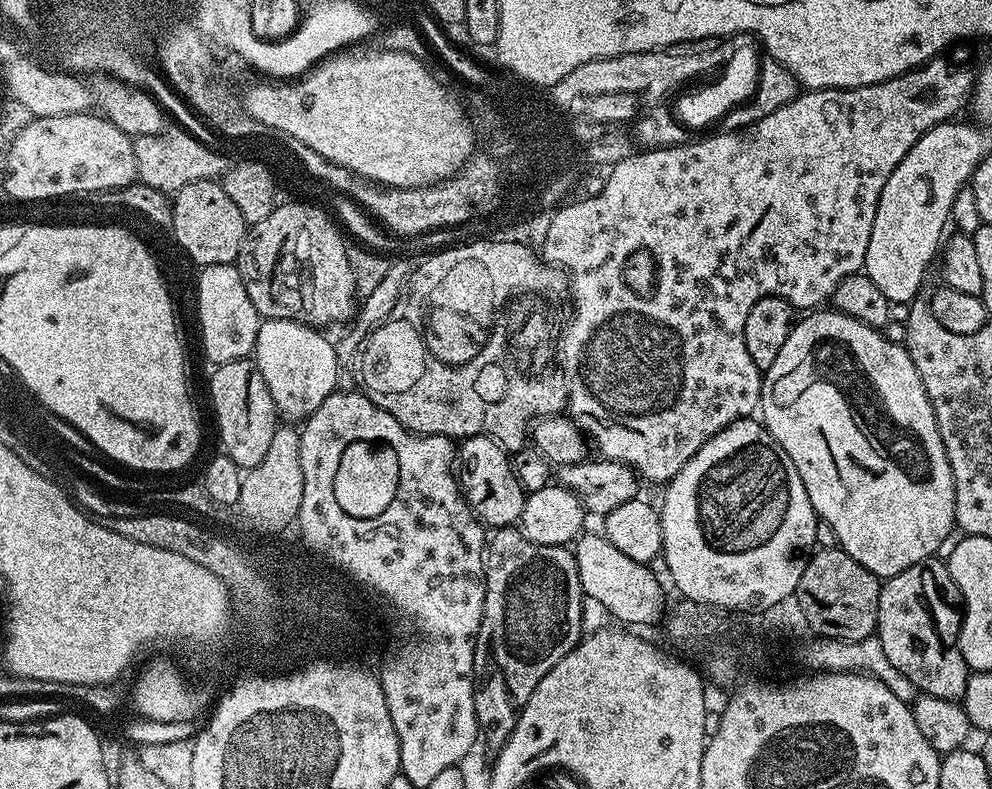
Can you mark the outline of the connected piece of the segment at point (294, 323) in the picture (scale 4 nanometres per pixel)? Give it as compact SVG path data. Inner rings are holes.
M278 318L277 320L261 319L254 363L274 398L274 406L285 421L303 422L337 391L336 379L340 376L342 365L336 359L336 346L323 336L319 327L303 324L297 320Z

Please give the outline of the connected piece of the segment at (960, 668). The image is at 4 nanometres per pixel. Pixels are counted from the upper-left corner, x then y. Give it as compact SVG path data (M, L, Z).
M943 559L923 560L902 574L887 577L880 585L878 618L875 637L880 640L891 665L900 670L915 686L917 693L939 700L959 701L966 690L970 675L968 663L962 658L959 646L962 597L947 563Z

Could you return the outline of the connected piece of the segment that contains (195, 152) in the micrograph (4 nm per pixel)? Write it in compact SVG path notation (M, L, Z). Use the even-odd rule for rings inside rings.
M178 124L167 125L163 132L156 135L135 137L133 144L139 183L165 194L175 194L190 182L219 179L230 167L229 160L214 152L213 147L202 143Z

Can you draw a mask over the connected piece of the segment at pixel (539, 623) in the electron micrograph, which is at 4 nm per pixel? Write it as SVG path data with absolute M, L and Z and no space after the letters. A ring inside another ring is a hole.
M519 527L497 528L486 544L484 562L484 609L476 635L474 650L474 710L479 731L488 739L492 750L498 750L514 734L520 711L530 702L530 694L550 674L558 662L582 639L580 619L584 616L586 597L580 579L576 557L564 546L542 546L530 542Z

